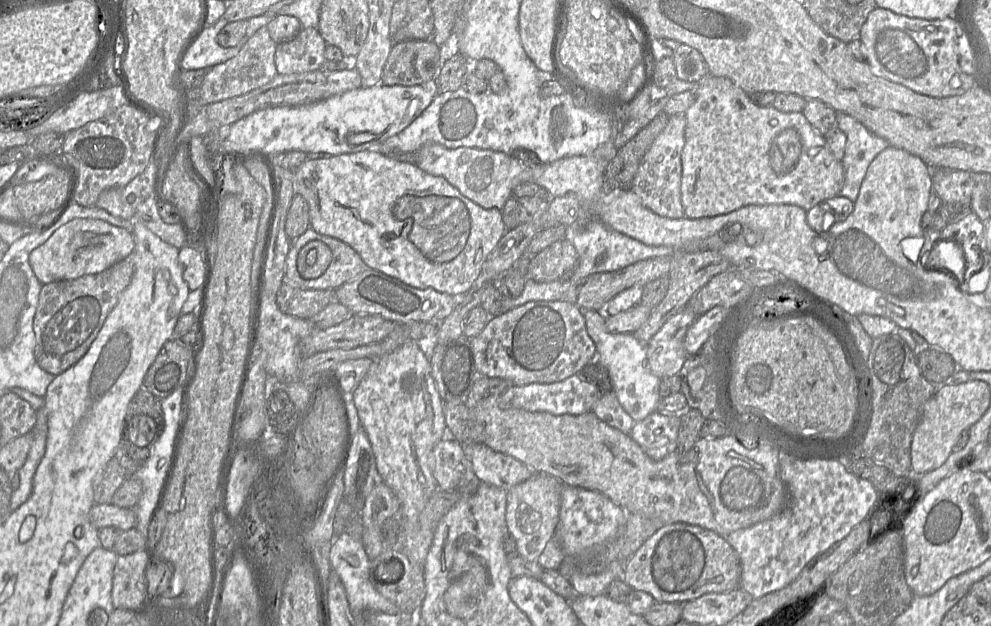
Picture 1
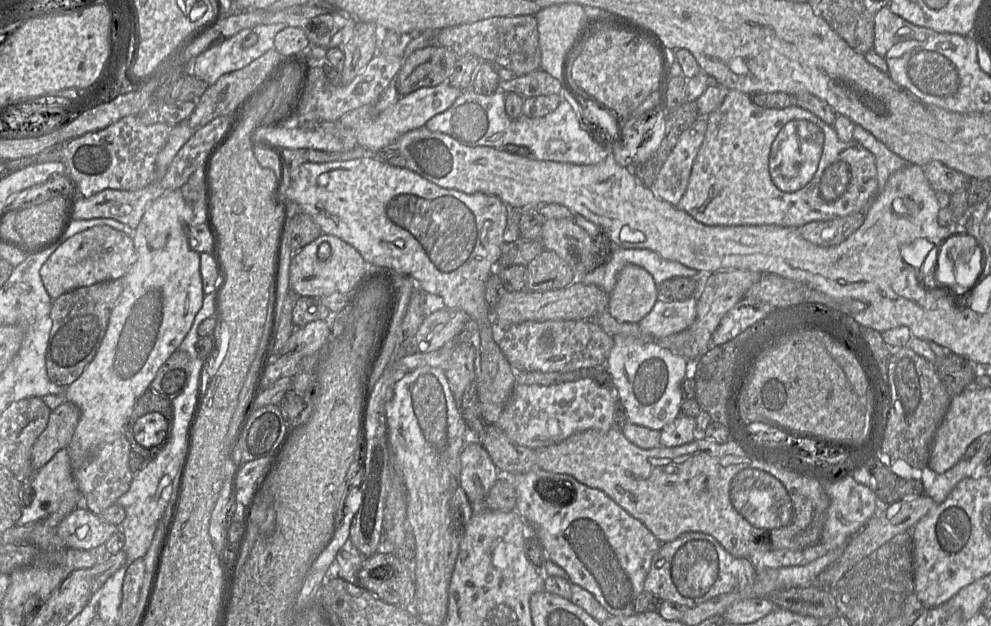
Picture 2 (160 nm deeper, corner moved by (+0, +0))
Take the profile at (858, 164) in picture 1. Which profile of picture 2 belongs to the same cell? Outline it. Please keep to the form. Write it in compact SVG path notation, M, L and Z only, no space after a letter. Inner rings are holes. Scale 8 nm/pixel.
M855 125L853 140L869 150L876 159L879 191L884 188L889 177L908 163L891 151L885 144L860 125Z

